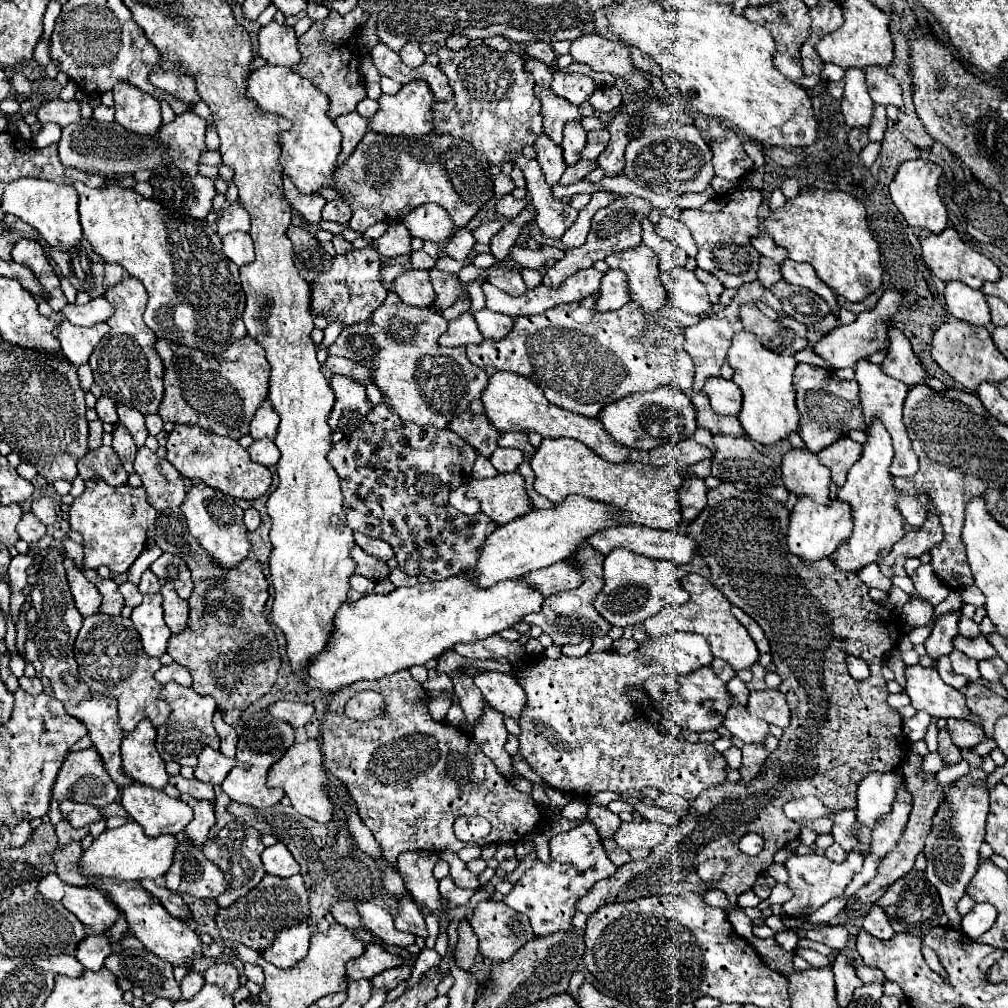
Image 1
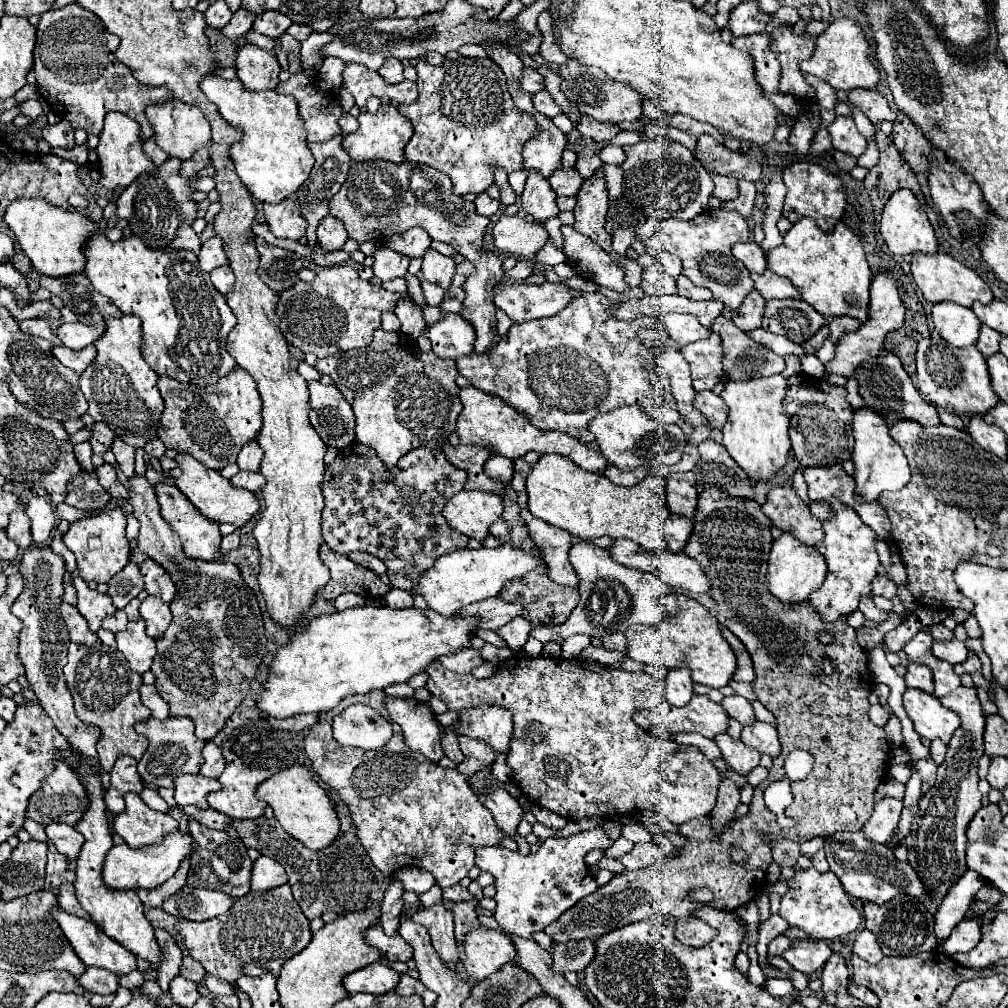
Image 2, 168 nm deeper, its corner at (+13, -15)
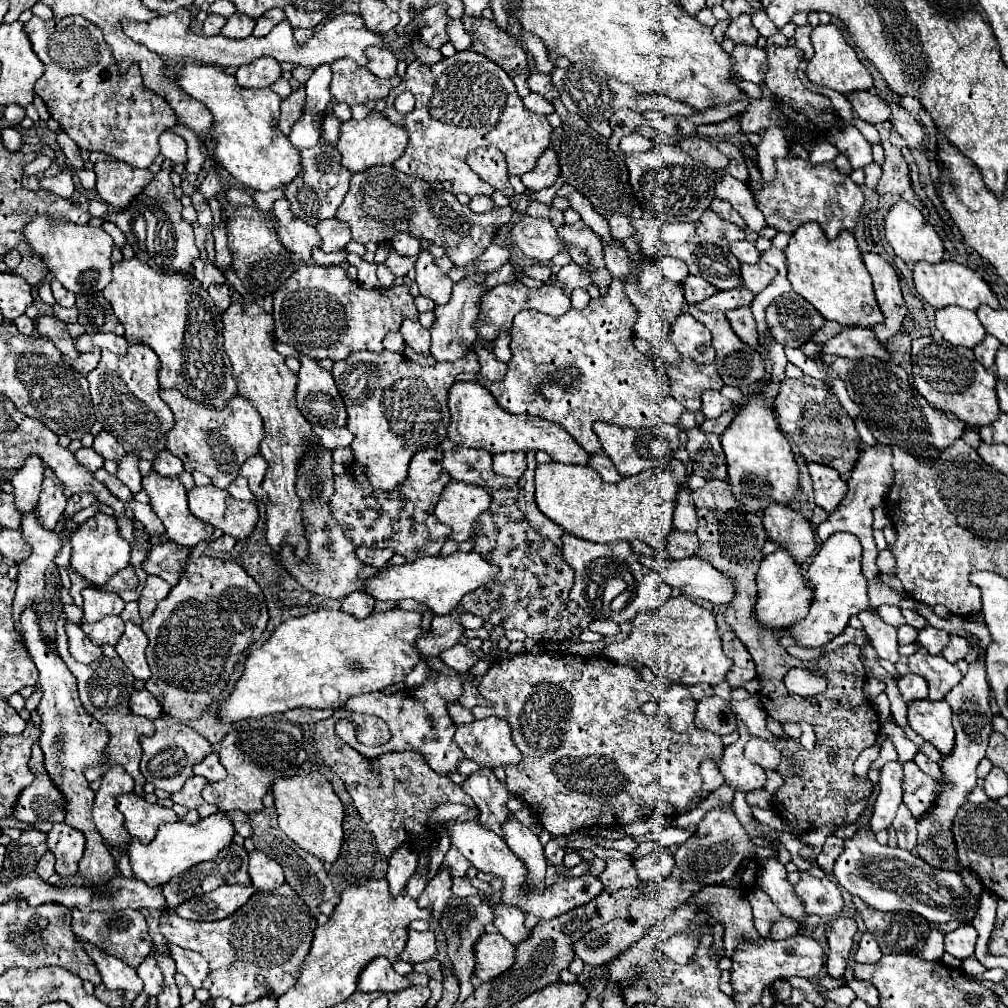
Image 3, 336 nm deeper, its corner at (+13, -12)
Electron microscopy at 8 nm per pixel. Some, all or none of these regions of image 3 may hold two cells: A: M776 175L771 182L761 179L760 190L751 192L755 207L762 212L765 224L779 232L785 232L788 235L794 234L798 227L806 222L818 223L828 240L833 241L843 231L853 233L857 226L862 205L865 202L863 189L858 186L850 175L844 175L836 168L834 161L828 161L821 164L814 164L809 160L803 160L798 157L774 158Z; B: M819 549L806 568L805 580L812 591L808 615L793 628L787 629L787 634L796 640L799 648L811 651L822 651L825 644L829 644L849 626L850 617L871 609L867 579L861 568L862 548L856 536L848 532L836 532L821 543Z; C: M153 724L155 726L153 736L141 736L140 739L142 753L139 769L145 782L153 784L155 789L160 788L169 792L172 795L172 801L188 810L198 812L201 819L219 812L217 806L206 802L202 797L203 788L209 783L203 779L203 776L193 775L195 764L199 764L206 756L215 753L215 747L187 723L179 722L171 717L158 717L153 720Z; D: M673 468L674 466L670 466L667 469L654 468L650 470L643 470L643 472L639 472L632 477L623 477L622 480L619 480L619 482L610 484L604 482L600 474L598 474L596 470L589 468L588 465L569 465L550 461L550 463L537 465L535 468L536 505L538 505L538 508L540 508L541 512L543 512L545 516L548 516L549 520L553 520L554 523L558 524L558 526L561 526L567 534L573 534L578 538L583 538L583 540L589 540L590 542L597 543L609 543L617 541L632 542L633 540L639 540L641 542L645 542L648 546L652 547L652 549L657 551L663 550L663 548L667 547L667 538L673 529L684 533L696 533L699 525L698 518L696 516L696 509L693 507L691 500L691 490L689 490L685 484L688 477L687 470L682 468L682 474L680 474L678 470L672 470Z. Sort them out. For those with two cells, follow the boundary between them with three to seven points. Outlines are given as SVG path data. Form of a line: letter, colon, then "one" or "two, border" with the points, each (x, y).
A: one
B: one
C: two, border (193, 775), (183, 783), (181, 788), (171, 794)
D: two, border (685, 486), (679, 491), (675, 499), (675, 507), (672, 512), (673, 528)

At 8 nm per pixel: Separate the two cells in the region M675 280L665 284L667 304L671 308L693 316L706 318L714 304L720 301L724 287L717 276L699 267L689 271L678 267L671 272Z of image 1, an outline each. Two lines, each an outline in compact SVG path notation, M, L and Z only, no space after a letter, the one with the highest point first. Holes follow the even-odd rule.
M678 267L671 274L675 280L669 280L664 289L667 292L667 304L685 314L701 318L710 316L714 304L694 272Z
M699 267L693 270L696 277L698 277L699 282L705 286L711 303L717 304L720 301L720 294L723 293L724 287L717 276L711 274L707 270L703 270Z

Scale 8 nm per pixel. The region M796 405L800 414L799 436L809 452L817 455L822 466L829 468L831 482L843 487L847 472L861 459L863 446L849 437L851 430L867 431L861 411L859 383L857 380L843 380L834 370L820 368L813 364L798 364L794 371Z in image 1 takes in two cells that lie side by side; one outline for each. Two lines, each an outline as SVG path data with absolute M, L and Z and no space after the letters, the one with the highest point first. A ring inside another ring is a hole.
M801 363L795 367L793 383L800 414L798 434L809 452L819 454L837 440L849 437L851 430L867 431L861 411L857 380L843 380L832 369L825 370L813 364Z
M846 437L830 444L821 450L817 458L822 466L829 468L831 482L838 487L843 487L847 479L847 472L855 462L861 459L863 446Z

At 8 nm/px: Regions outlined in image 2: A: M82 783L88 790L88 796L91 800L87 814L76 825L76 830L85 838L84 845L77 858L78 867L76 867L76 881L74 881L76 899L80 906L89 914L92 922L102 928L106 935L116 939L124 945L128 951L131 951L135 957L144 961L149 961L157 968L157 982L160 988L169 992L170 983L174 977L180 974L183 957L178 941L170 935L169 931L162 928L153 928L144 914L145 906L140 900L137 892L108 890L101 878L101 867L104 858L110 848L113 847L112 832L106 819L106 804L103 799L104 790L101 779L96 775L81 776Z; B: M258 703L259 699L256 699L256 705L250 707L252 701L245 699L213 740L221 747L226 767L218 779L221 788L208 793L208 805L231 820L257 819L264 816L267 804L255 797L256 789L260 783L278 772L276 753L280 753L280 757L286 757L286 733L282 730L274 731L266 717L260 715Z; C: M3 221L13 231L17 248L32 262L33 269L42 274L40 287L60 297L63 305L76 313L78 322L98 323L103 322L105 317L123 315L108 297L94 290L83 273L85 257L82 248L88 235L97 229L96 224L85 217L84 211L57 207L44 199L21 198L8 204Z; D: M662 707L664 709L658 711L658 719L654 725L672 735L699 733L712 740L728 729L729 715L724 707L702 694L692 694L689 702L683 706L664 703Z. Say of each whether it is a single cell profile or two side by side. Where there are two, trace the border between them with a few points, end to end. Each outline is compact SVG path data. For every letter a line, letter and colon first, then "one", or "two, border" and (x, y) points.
A: two, border (153, 928), (155, 939), (162, 952), (157, 967)
B: one
C: two, border (82, 272), (59, 276), (42, 274)
D: one

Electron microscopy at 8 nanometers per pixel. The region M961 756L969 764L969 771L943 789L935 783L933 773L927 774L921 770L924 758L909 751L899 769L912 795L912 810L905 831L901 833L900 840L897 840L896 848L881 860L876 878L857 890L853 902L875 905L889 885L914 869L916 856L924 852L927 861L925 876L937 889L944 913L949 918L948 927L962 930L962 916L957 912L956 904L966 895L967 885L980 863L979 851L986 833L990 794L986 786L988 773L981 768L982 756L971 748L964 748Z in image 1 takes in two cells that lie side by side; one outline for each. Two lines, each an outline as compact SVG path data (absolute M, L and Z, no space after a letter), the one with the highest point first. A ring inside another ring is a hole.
M964 748L961 756L969 764L969 771L946 787L945 799L932 818L931 832L925 838L923 851L927 861L926 879L937 889L944 913L949 918L948 927L956 930L962 930L962 916L957 912L956 904L966 895L967 885L979 866L979 851L990 810L990 794L986 786L988 773L981 768L982 756L971 748Z
M909 751L909 755L906 756L905 762L899 769L899 772L903 775L903 781L906 782L906 787L910 795L912 795L912 810L909 813L905 831L901 833L900 840L897 840L896 848L893 848L892 852L889 852L888 856L881 860L879 867L877 867L876 878L873 878L873 880L857 890L856 894L854 894L853 902L875 905L882 893L887 891L889 885L899 880L902 876L906 876L911 869L914 869L916 856L924 851L925 838L931 832L932 818L937 812L939 804L945 799L946 789L937 786L933 773L927 774L921 770L923 759L917 753Z

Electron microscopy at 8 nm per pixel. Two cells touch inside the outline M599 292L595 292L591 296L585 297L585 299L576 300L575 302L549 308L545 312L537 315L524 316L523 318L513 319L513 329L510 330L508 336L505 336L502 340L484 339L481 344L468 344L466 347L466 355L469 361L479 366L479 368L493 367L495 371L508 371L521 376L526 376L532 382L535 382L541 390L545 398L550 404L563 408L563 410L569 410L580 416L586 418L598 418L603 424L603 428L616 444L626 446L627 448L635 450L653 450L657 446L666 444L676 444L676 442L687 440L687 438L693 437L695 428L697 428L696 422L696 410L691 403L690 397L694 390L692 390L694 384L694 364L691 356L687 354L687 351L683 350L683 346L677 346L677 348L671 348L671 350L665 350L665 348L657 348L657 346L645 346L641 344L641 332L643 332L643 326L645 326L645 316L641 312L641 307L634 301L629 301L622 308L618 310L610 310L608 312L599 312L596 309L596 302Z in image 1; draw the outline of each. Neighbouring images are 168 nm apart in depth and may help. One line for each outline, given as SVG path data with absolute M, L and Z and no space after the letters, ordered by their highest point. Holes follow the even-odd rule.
M595 292L585 299L549 308L541 314L513 319L513 329L502 340L484 339L481 344L468 344L467 358L479 368L493 367L495 371L526 376L543 390L550 404L586 418L598 418L605 406L624 396L649 392L660 386L673 386L691 397L694 391L694 364L683 346L665 350L641 344L641 332L645 326L642 306L631 300L618 310L599 312L596 309L598 295L599 292Z
M660 386L649 392L635 393L629 396L624 396L621 400L617 400L612 404L608 404L601 410L598 419L603 428L616 444L626 446L627 448L635 450L653 450L657 446L666 444L676 444L676 442L687 440L693 437L696 422L696 410L691 403L690 396L683 394L680 390L676 390L673 386Z

